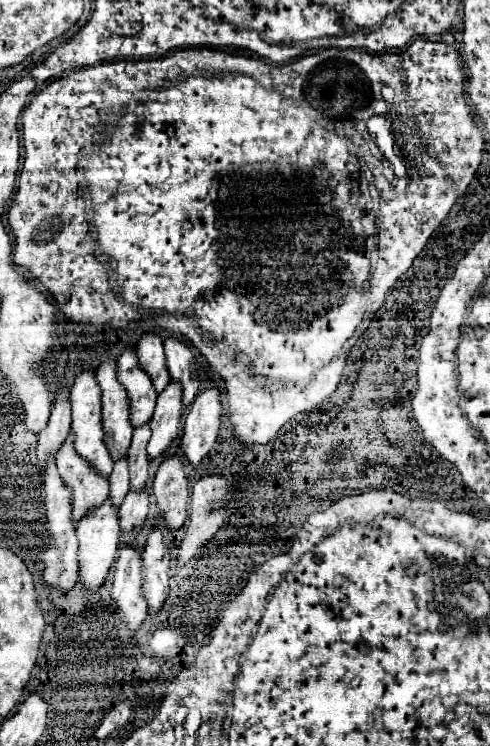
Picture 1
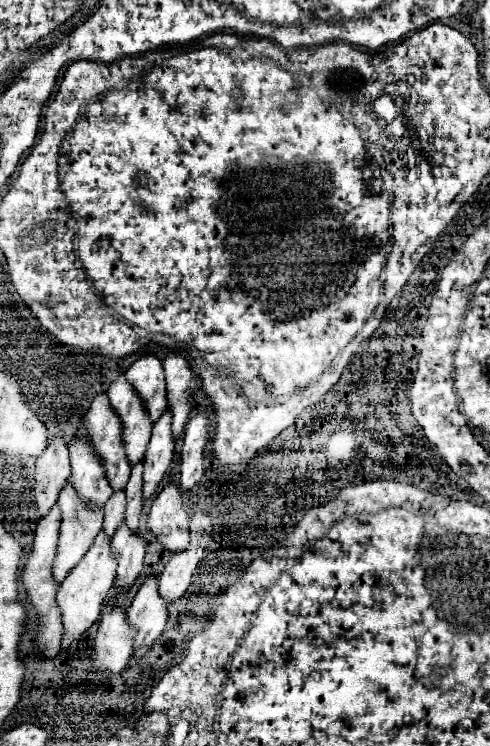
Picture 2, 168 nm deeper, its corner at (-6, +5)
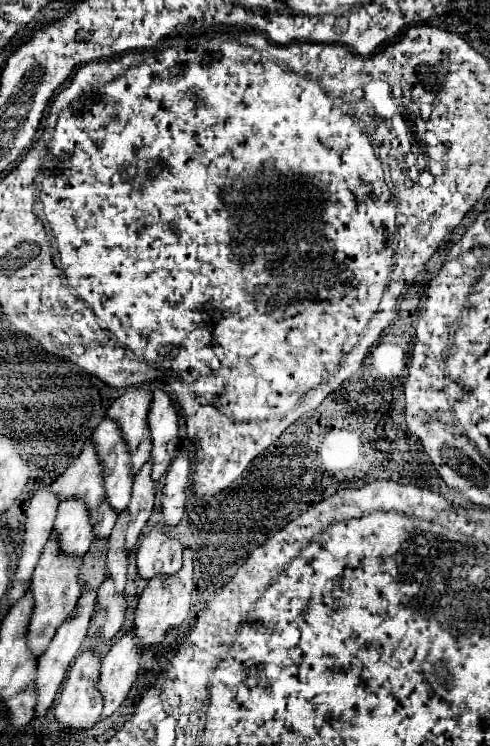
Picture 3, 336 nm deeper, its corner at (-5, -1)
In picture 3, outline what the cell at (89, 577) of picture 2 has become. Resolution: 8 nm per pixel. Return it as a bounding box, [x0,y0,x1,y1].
[35,586,97,716]

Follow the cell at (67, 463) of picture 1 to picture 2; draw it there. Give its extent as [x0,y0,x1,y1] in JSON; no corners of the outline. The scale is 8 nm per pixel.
[52,484,102,586]

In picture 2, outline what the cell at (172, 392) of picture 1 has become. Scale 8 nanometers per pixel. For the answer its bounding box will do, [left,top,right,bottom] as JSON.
[144,410,174,500]

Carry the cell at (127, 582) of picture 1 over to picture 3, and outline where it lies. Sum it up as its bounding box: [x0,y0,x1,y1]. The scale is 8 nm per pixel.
[55,650,103,728]

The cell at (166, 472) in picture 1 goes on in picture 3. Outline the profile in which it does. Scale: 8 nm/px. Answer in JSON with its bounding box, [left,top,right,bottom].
[135,524,183,578]

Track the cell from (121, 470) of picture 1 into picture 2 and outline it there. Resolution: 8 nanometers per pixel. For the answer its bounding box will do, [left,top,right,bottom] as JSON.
[102,492,126,538]

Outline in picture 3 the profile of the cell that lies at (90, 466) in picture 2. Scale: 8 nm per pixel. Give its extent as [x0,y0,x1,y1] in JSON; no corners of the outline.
[55,498,95,556]

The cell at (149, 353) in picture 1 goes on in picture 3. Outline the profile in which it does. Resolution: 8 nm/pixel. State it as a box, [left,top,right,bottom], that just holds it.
[107,388,153,472]

